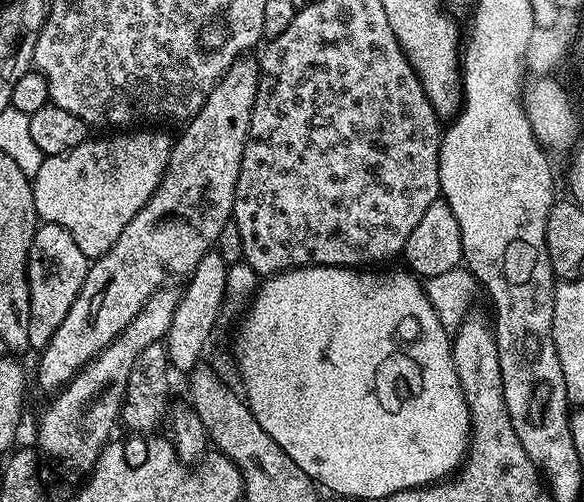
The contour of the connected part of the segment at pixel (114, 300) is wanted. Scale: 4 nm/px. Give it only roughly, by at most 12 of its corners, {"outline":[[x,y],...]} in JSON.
{"outline":[[237,57],[52,330],[72,381],[231,221],[261,67]]}

